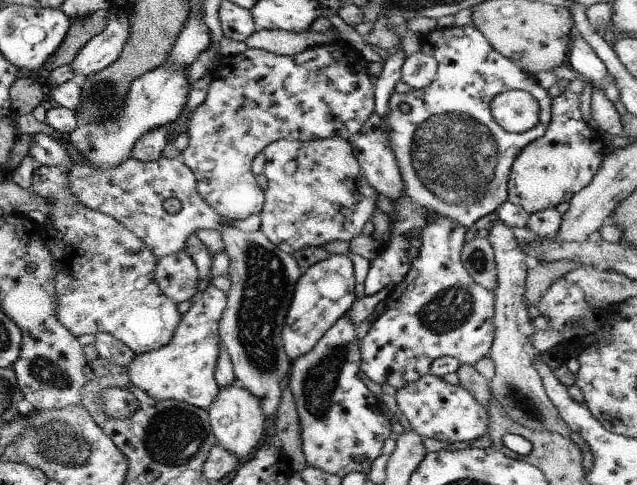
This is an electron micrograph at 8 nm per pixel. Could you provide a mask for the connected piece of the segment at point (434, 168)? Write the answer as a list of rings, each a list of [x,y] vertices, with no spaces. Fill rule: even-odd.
[[[472,24],[465,27],[447,27],[434,29],[429,32],[426,36],[422,37],[424,52],[432,54],[437,60],[438,68],[436,73],[436,78],[431,82],[430,85],[424,87],[423,89],[414,89],[407,93],[398,93],[394,91],[392,96],[389,98],[388,112],[386,113],[385,126],[387,127],[388,138],[387,145],[393,150],[394,156],[396,157],[401,177],[403,178],[403,198],[400,201],[394,201],[394,212],[392,215],[388,215],[390,219],[390,238],[386,242],[383,242],[380,246],[379,253],[376,258],[369,260],[369,269],[367,272],[367,277],[365,280],[365,294],[370,296],[371,294],[376,294],[380,292],[382,288],[388,288],[390,284],[395,284],[398,286],[402,284],[405,276],[411,267],[411,262],[408,259],[408,249],[410,248],[410,238],[421,238],[421,230],[429,223],[425,217],[449,217],[454,222],[459,223],[466,230],[473,229],[474,223],[480,220],[482,216],[496,212],[497,208],[508,201],[508,191],[507,186],[509,183],[509,176],[511,173],[511,168],[516,157],[520,154],[520,151],[528,146],[532,141],[539,139],[545,134],[545,130],[551,122],[551,106],[553,105],[553,98],[546,89],[544,89],[539,83],[536,76],[528,74],[527,71],[521,69],[517,64],[514,64],[509,58],[502,56],[496,49],[493,49],[488,42],[488,39]],[[512,89],[523,89],[533,94],[533,97],[539,102],[540,106],[540,118],[531,129],[528,129],[523,133],[509,133],[504,130],[503,126],[500,126],[496,119],[493,117],[491,111],[491,102],[494,100],[495,96],[502,94],[503,92]]]

